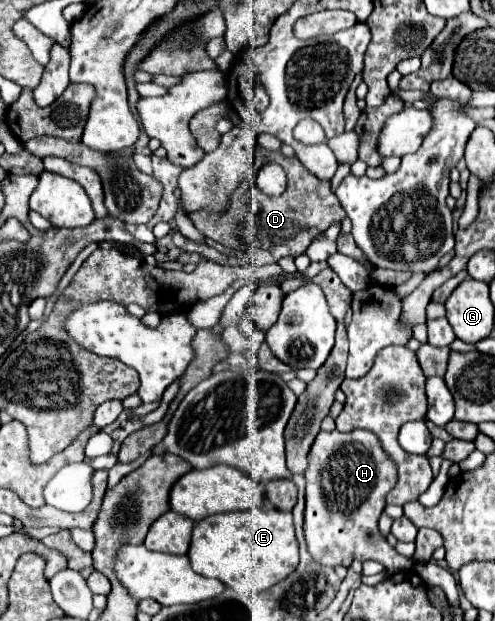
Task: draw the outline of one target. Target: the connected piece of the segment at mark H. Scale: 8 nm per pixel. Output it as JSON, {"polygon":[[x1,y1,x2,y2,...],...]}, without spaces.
{"polygon":[[320,430,310,448,306,470,304,536,312,558,330,568,350,568,354,560,376,560,382,562,390,574,410,570,412,562,398,556,378,530,378,518,386,506,386,494,396,486,396,480,396,464,384,452,376,434,368,430]]}

